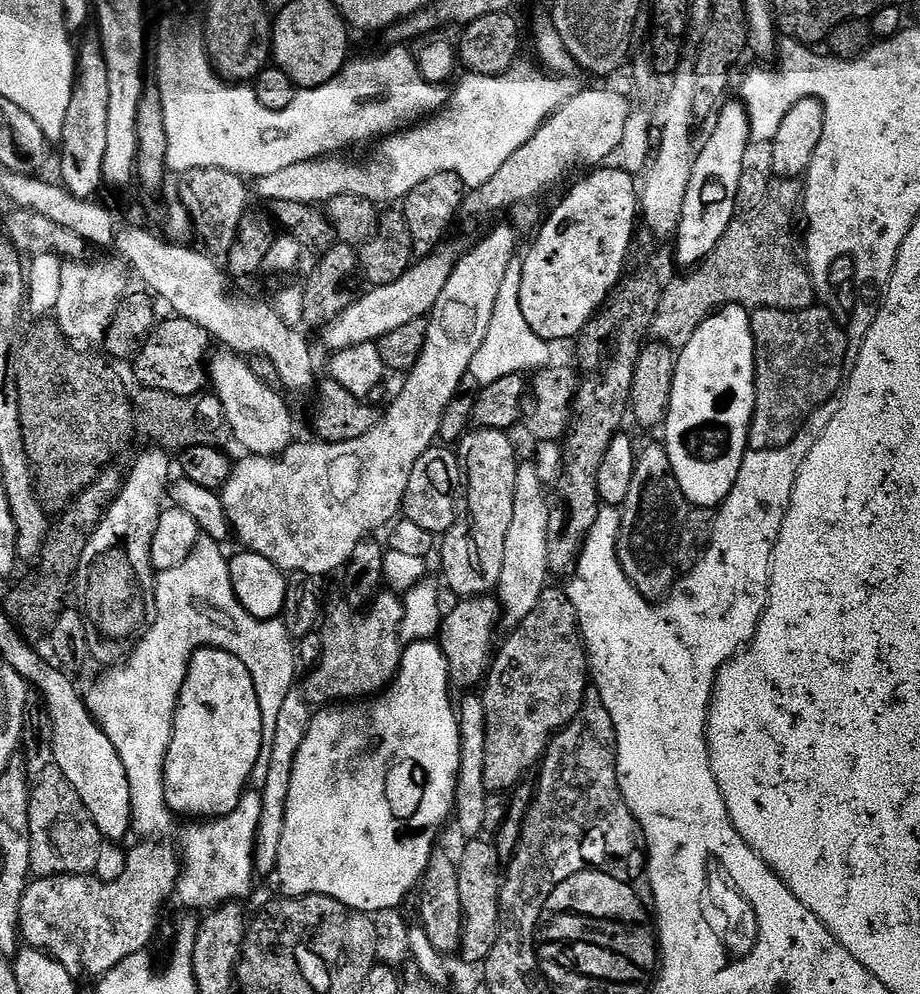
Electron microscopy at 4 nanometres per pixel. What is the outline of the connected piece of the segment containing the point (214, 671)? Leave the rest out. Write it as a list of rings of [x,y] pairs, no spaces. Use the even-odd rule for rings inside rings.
[[[218,649],[217,652],[202,652],[196,656],[196,660],[192,668],[192,677],[189,677],[188,686],[184,690],[184,703],[181,705],[183,715],[180,719],[183,727],[174,730],[171,740],[168,741],[168,753],[164,762],[165,798],[168,811],[177,817],[217,818],[228,816],[241,807],[240,795],[249,787],[251,772],[255,763],[259,761],[259,748],[262,746],[262,714],[259,712],[251,676],[238,658]]]

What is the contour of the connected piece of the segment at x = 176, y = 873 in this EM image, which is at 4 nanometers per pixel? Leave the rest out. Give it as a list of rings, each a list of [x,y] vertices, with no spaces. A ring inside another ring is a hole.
[[[144,843],[148,844],[140,844],[129,852],[122,872],[106,883],[92,874],[41,876],[33,879],[24,891],[20,907],[20,935],[23,943],[54,957],[76,978],[84,975],[102,977],[111,968],[121,964],[127,956],[145,951],[156,930],[156,920],[162,904],[177,891],[182,864],[177,851],[175,854],[170,847],[164,845],[167,843]]]

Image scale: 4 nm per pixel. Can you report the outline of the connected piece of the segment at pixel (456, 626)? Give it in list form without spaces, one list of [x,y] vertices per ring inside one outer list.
[[[479,594],[461,599],[461,604],[454,605],[449,612],[447,609],[440,625],[438,643],[448,663],[448,675],[455,687],[457,684],[460,688],[466,688],[462,690],[472,690],[476,683],[479,685],[490,667],[490,657],[493,655],[492,631],[496,628],[498,604],[489,596],[491,595]]]

